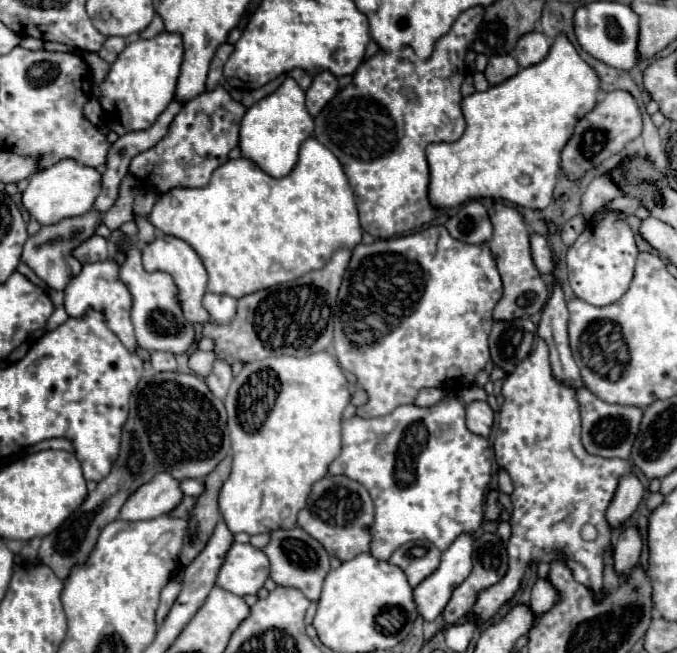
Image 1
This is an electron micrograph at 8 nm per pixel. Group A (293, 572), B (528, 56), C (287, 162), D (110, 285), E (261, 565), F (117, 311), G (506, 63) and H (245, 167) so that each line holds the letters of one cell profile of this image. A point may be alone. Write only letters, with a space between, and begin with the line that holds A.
A
B
C
D F
E
G
H

